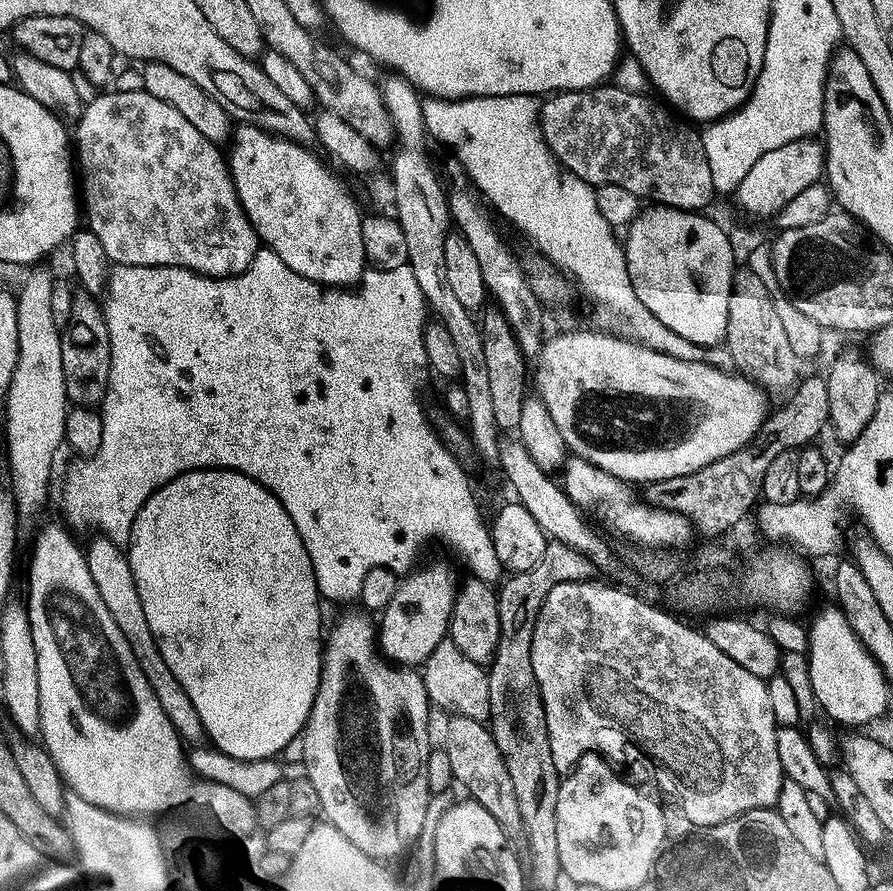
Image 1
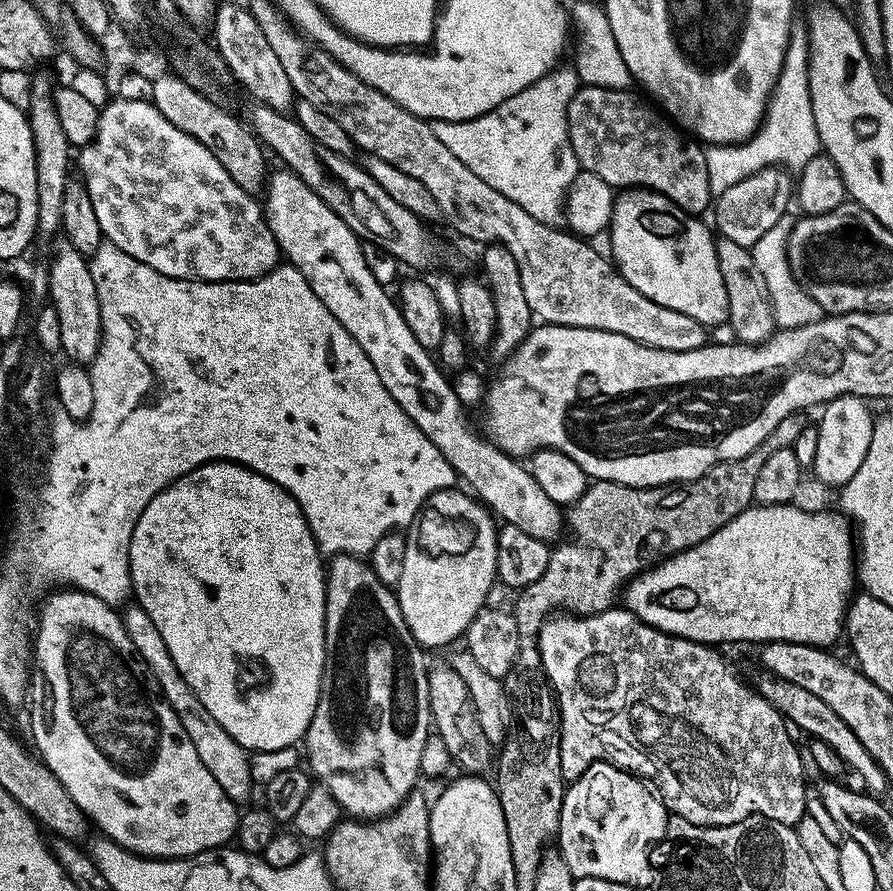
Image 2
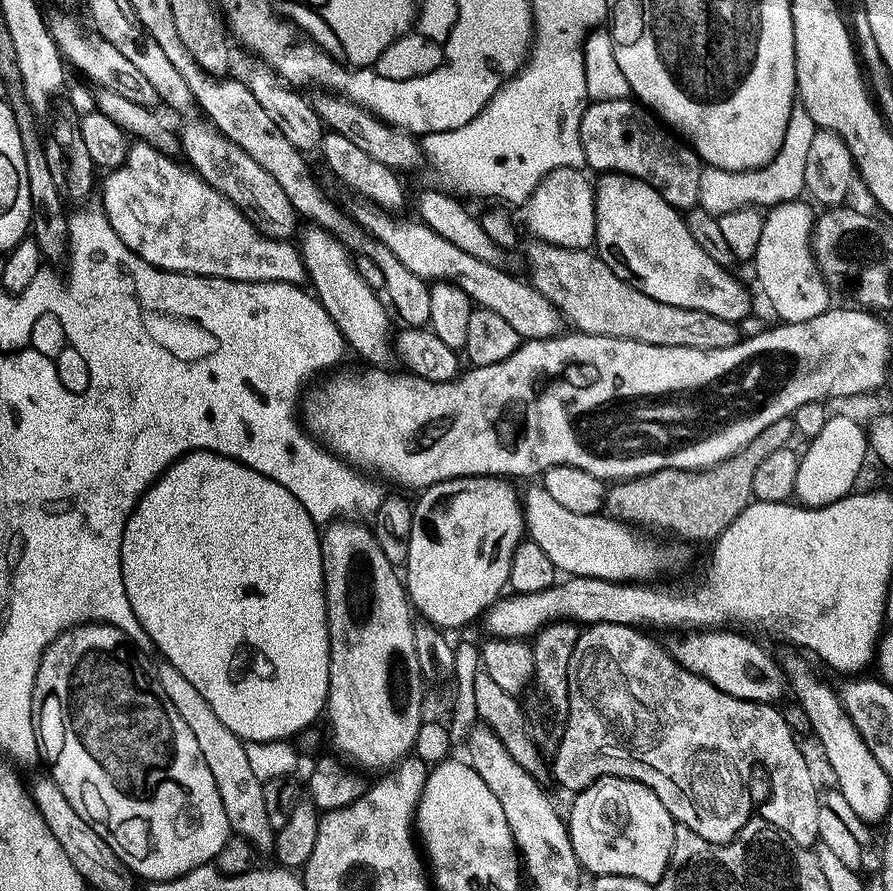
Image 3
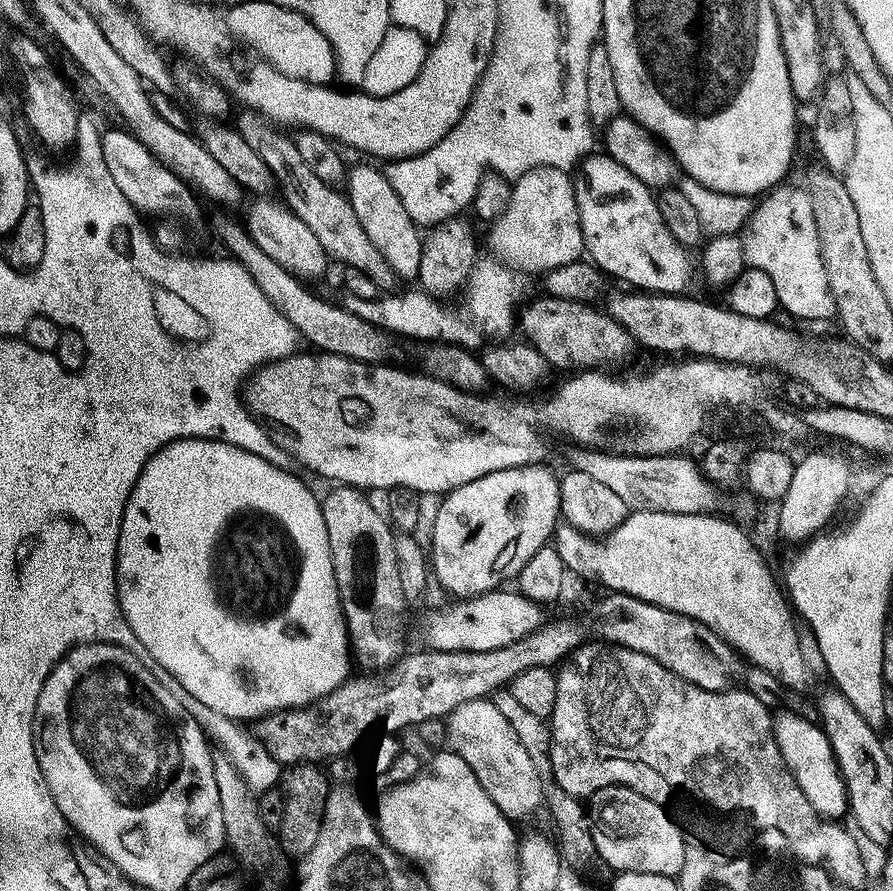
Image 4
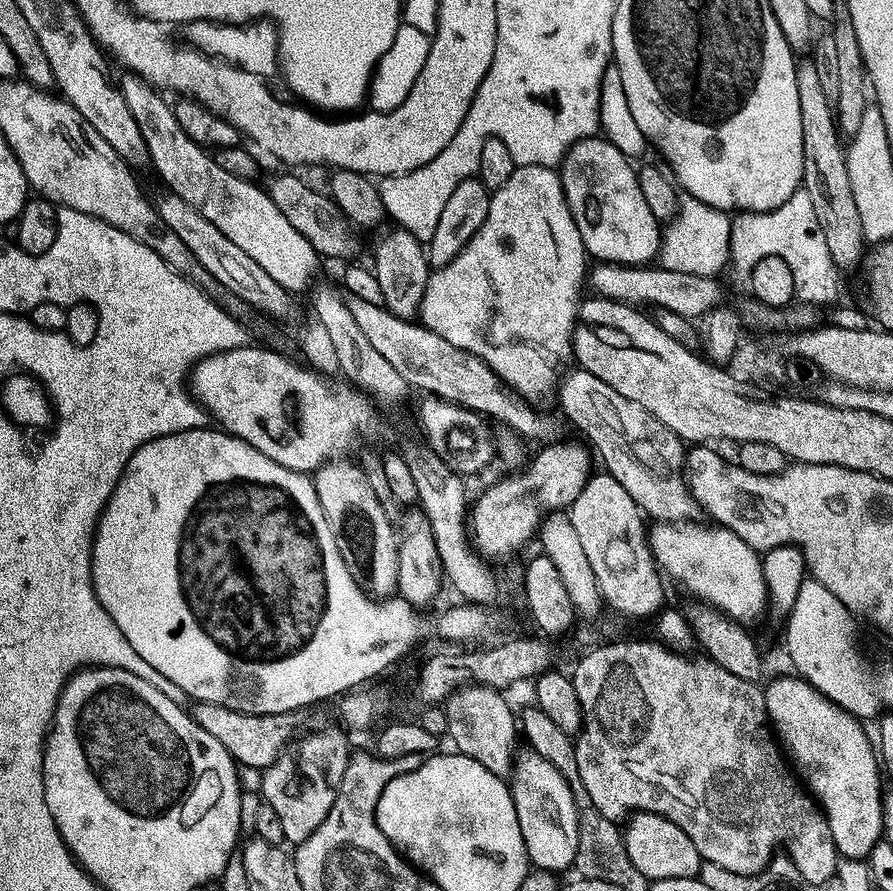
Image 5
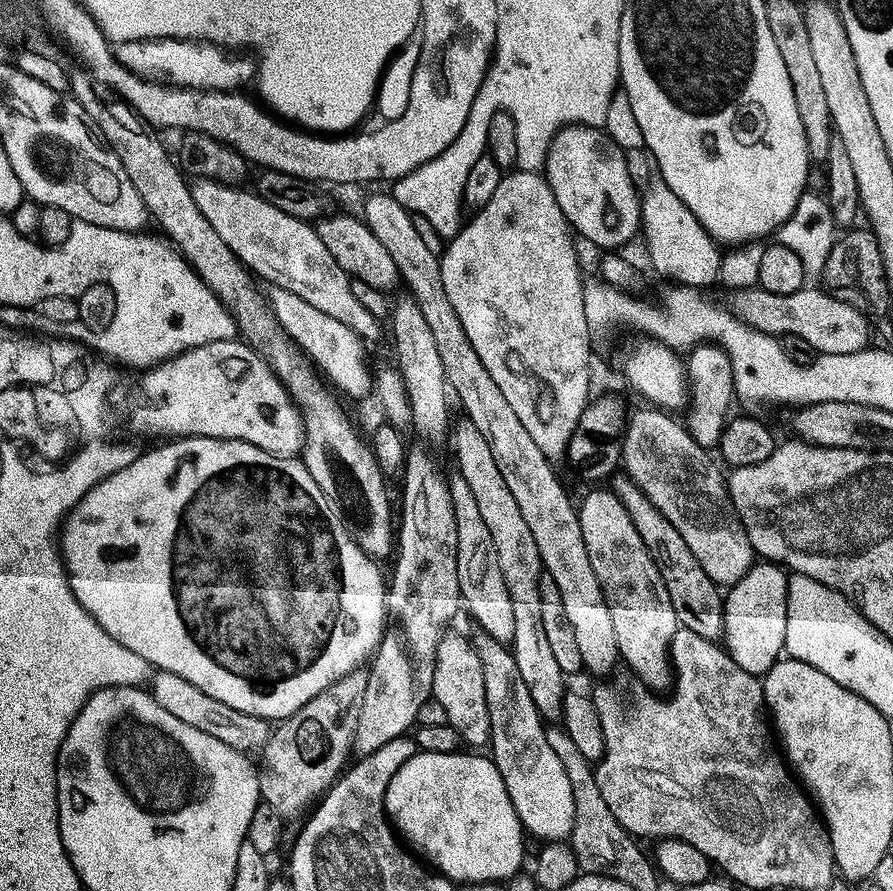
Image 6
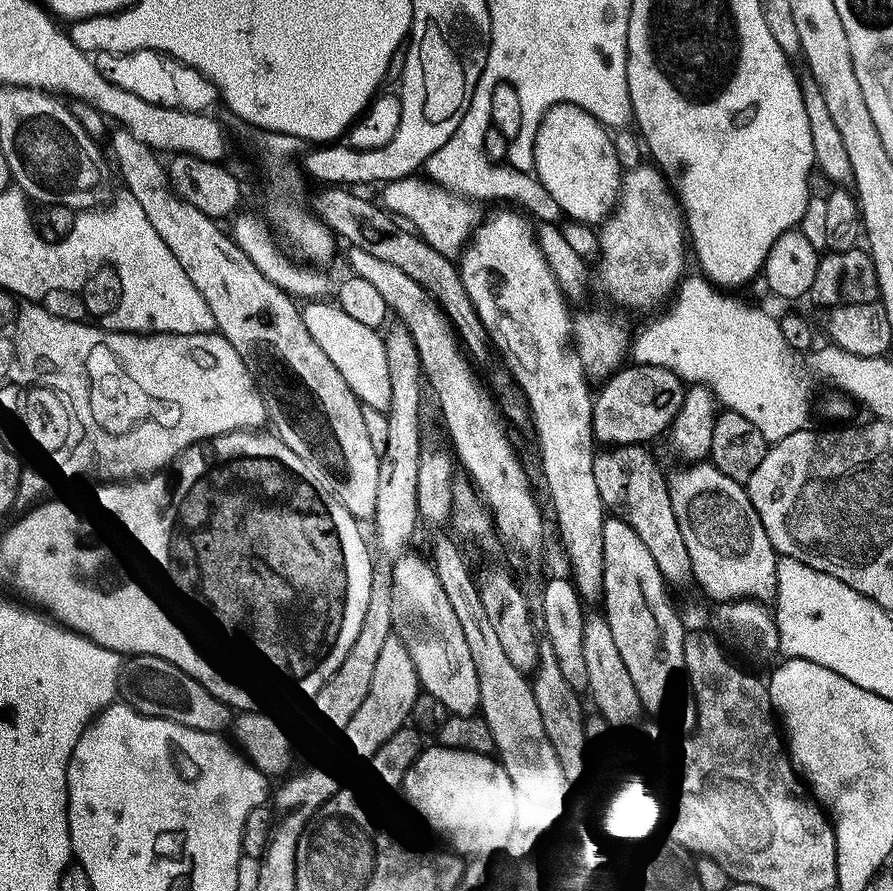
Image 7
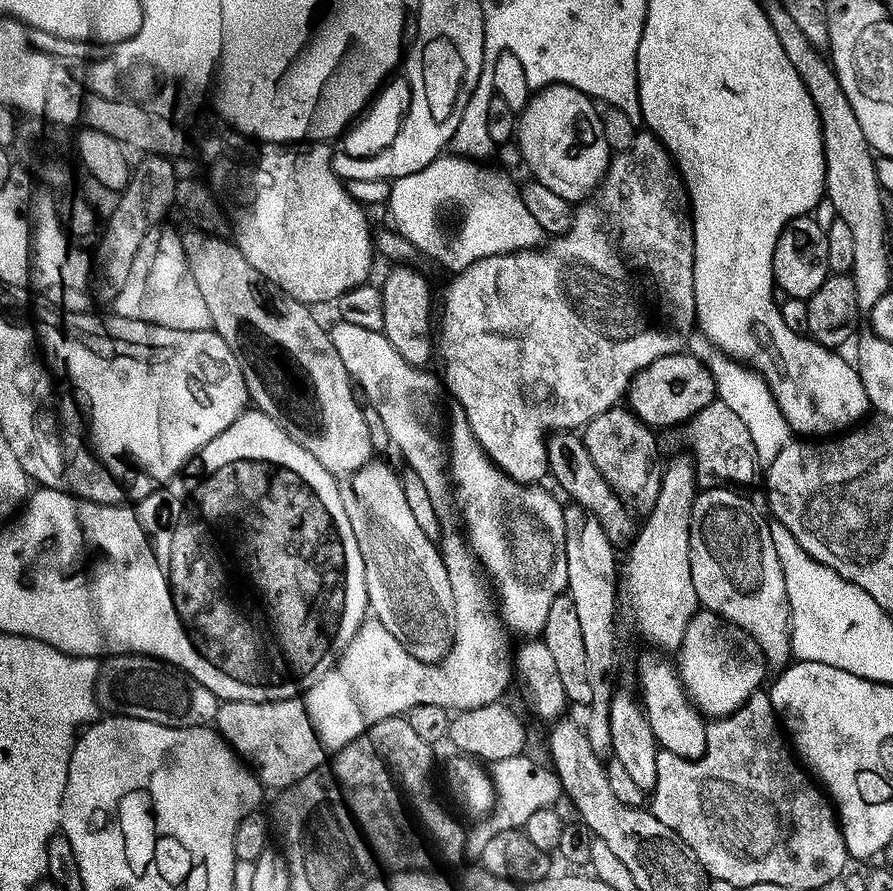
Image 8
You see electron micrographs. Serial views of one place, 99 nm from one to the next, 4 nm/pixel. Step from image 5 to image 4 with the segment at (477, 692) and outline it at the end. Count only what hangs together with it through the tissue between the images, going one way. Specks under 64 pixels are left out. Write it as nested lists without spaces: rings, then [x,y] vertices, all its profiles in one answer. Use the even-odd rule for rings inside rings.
[[[485,698],[462,702],[462,706],[454,709],[446,717],[446,721],[447,747],[457,756],[461,756],[466,762],[466,766],[470,766],[470,770],[474,770],[482,790],[486,790],[486,794],[490,794],[490,798],[496,803],[498,810],[502,810],[502,814],[513,822],[519,822],[519,820],[526,819],[527,816],[534,815],[539,810],[540,803],[543,800],[545,803],[546,800],[546,792],[544,796],[545,781],[542,779],[540,771],[534,766],[530,754],[526,754],[526,746],[522,746],[522,742],[518,742],[518,734],[514,734],[514,726],[510,726],[510,722],[506,722],[506,718],[502,715],[502,710],[498,710],[495,699]]]

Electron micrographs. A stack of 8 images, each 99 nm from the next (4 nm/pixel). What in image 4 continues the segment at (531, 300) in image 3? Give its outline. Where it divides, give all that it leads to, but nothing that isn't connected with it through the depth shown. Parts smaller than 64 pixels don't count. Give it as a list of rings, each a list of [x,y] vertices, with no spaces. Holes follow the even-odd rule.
[[[547,294],[541,297],[533,304],[523,305],[520,324],[528,335],[525,336],[527,343],[534,345],[549,365],[572,368],[568,370],[592,370],[597,366],[620,364],[630,359],[632,351],[637,350],[638,344],[631,333],[607,311],[600,309],[599,312],[596,306],[588,302],[559,300]]]

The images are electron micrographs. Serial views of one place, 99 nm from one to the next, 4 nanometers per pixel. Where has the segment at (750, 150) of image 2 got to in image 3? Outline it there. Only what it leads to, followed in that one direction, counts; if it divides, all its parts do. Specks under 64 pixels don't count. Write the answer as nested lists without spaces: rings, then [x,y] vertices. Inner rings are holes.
[[[793,107],[786,134],[782,138],[780,152],[763,168],[753,168],[751,172],[731,172],[721,168],[705,167],[700,174],[698,190],[700,191],[699,207],[704,208],[712,216],[719,218],[730,210],[751,208],[753,206],[771,206],[787,200],[799,200],[806,189],[806,157],[814,142],[814,134],[818,131],[814,118],[804,107]]]

